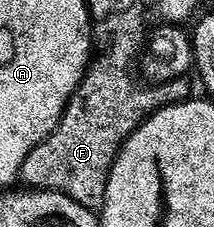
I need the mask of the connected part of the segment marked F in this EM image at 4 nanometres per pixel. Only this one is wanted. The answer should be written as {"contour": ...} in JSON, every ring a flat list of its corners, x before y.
{"contour":[[111,21,111,29,107,29,107,57,95,65,95,73,84,73,79,78,79,85,71,90,71,97,63,106,61,119,55,122,55,129,48,137,39,140,37,147,25,155,23,165,17,171,18,176,23,177,22,184,32,189,52,189,58,193,67,193,77,203,85,208,95,211,102,206,107,176,111,170,115,156,119,153,119,147,127,140,127,136,143,122,150,113,162,105,172,105,178,101,188,100,192,96,191,89,187,86,186,76,174,77,171,81,161,81,158,84,147,83,142,87,136,87,127,97,127,85,123,85,123,61,127,61,127,45,123,45,123,21]]}

